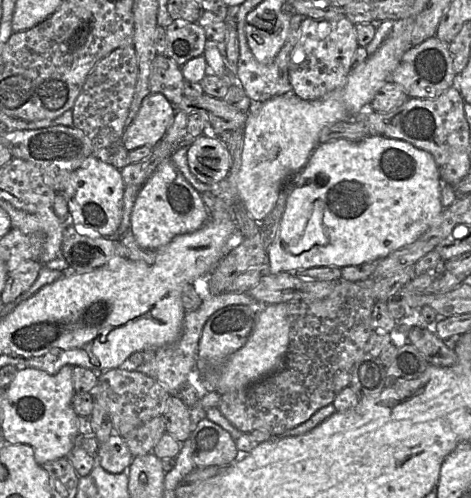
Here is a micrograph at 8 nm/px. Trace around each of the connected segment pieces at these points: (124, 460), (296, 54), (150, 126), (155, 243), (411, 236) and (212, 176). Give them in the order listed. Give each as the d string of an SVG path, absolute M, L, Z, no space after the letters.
M115 432L107 441L100 444L96 455L97 462L102 468L112 474L127 471L133 458L124 438Z
M345 15L304 17L300 37L289 56L288 77L292 92L302 100L313 101L338 89L351 71L351 61L358 46L355 25Z
M149 93L144 98L132 123L125 128L121 143L127 151L142 146L155 146L172 125L177 105L172 105L161 93Z
M170 158L163 160L140 188L132 213L130 229L143 249L157 250L178 235L199 230L209 220L209 214L196 191Z
M382 135L318 144L290 188L275 240L267 250L270 274L298 269L356 266L380 261L424 234L443 211L442 181L433 156L412 144Z
M198 137L187 150L187 163L194 177L206 185L218 185L231 168L229 150L216 137Z

